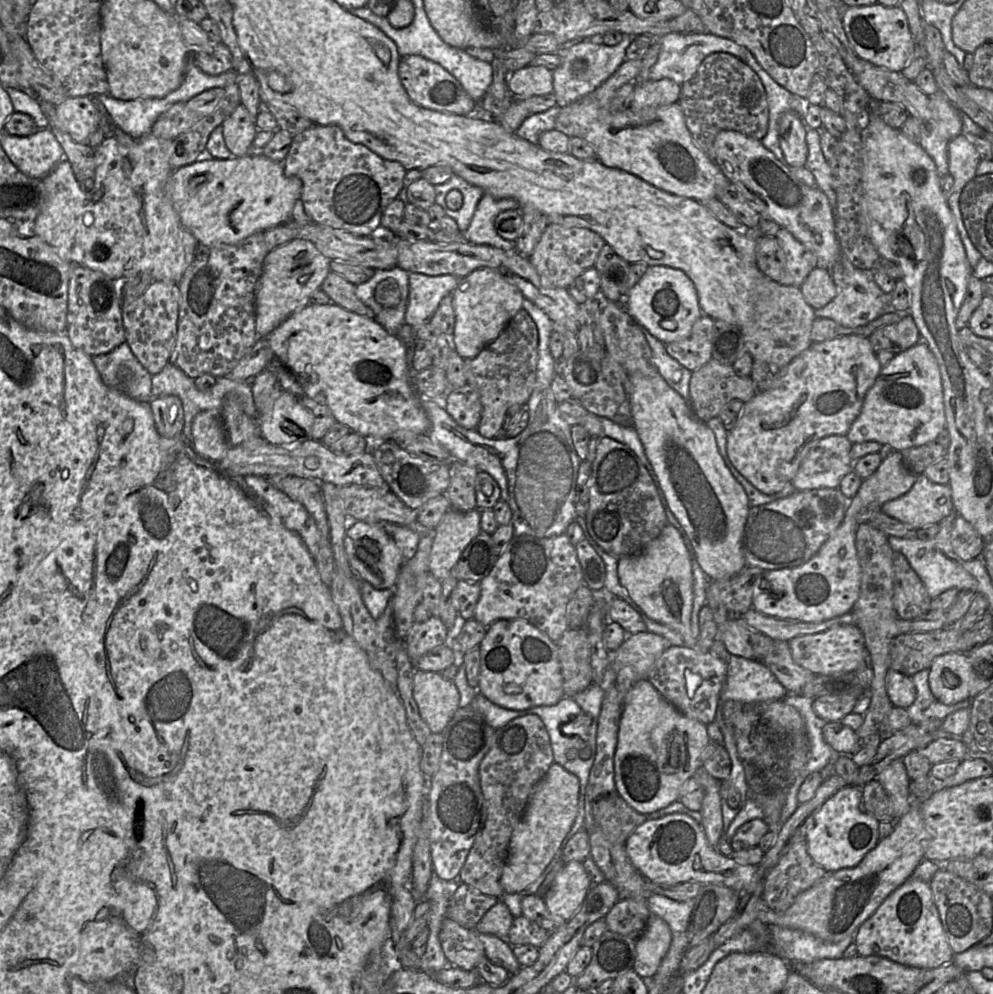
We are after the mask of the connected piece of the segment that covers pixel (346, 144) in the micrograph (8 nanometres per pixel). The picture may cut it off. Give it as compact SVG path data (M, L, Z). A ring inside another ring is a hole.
M313 124L303 132L294 135L282 164L286 176L296 176L302 181L301 200L310 219L354 236L376 235L381 231L383 211L398 198L406 174L405 168L399 162L383 159L366 146L349 141L336 125Z

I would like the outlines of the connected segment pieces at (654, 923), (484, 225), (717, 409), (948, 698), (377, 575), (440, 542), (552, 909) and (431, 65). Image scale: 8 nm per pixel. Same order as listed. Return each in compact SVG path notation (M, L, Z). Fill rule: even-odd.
M650 914L644 931L636 940L634 971L642 978L652 977L668 952L671 941L669 925L661 917Z
M484 193L477 204L469 227L462 232L464 240L477 245L489 245L504 251L516 251L514 241L505 240L498 235L494 221L503 211L519 209L519 202L513 198L495 199Z
M713 358L692 373L689 390L691 409L703 422L719 416L730 400L739 399L746 403L756 393L751 376L739 376L733 365Z
M948 652L936 657L930 667L928 683L933 696L946 705L971 700L971 664L966 653Z
M348 518L344 547L350 567L358 579L369 582L378 590L395 587L405 559L396 542L380 523L367 523Z
M478 508L468 512L448 510L433 531L428 572L439 580L447 578L463 551L481 532L480 521Z
M583 862L565 864L544 892L549 912L568 922L580 909L592 886Z
M420 55L404 56L400 59L398 74L411 101L423 108L464 116L481 114L477 102L468 95L460 82L436 62Z

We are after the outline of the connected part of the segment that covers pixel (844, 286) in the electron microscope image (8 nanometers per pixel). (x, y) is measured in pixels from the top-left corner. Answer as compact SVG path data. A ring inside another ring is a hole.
M845 255L830 270L836 286L836 296L823 308L815 309L816 317L827 317L845 327L865 325L888 311L896 311L890 306L890 294L883 292L873 279L873 270L855 267Z

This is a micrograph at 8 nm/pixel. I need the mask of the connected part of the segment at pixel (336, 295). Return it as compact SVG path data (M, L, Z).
M330 271L322 282L320 289L329 296L331 303L358 315L374 319L373 311L357 298L355 286L343 276Z

